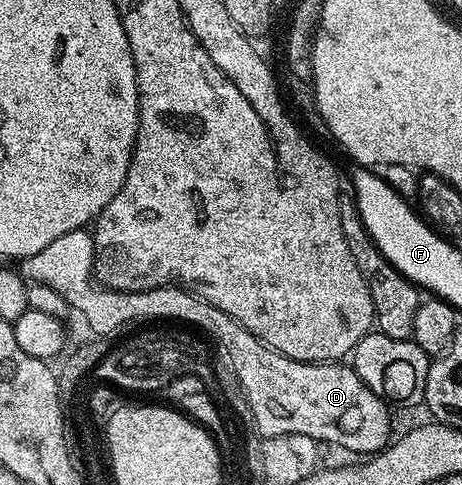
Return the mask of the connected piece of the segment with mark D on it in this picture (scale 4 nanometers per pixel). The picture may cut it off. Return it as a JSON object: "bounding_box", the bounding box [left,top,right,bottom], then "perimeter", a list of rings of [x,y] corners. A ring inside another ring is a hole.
{"bounding_box":[17,229,393,457],"perimeter":[[[84,229],[82,231],[74,231],[73,233],[65,233],[61,237],[57,237],[57,241],[53,241],[49,245],[45,245],[45,249],[41,249],[41,253],[33,253],[33,257],[28,259],[18,260],[17,270],[19,276],[27,280],[28,284],[40,283],[55,289],[57,293],[61,295],[67,302],[72,312],[79,311],[79,315],[84,319],[85,322],[91,326],[90,334],[95,337],[111,337],[114,331],[122,329],[126,323],[135,323],[138,319],[176,319],[179,323],[188,323],[191,327],[200,327],[203,331],[208,331],[209,334],[215,338],[217,346],[223,350],[223,359],[231,366],[231,371],[235,374],[237,387],[244,390],[246,393],[251,395],[251,404],[255,408],[256,420],[259,420],[257,429],[261,434],[268,434],[270,432],[281,432],[281,431],[296,431],[298,435],[306,436],[308,440],[314,441],[314,439],[320,439],[323,443],[332,443],[335,447],[344,447],[347,451],[360,451],[360,456],[367,457],[372,453],[383,450],[384,447],[388,446],[392,442],[393,434],[391,435],[391,415],[388,404],[384,400],[380,399],[379,396],[373,393],[373,389],[369,389],[369,385],[365,385],[365,381],[361,381],[361,377],[357,377],[354,367],[348,365],[343,361],[332,361],[329,363],[306,363],[305,361],[297,361],[296,359],[290,359],[285,357],[281,353],[277,353],[272,347],[267,347],[259,340],[253,333],[249,333],[247,328],[242,327],[236,319],[229,317],[229,313],[225,313],[221,309],[217,309],[213,305],[209,305],[205,300],[199,298],[197,295],[191,294],[190,291],[184,291],[182,287],[154,287],[148,291],[115,291],[111,287],[105,287],[95,277],[95,237],[90,230]]]}

